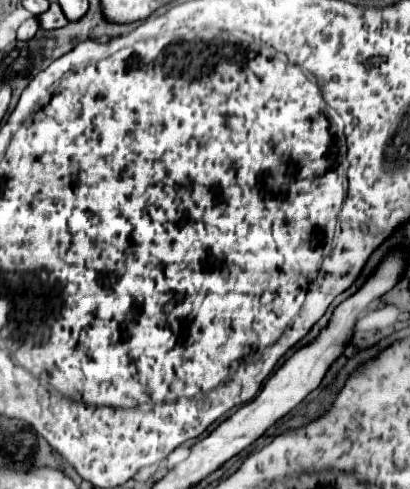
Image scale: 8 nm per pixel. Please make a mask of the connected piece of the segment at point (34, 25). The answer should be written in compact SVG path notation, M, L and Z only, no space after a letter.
M30 17L30 19L26 19L20 25L20 29L18 29L16 35L18 35L18 39L26 41L26 39L32 39L36 35L36 31L38 31L38 17Z

